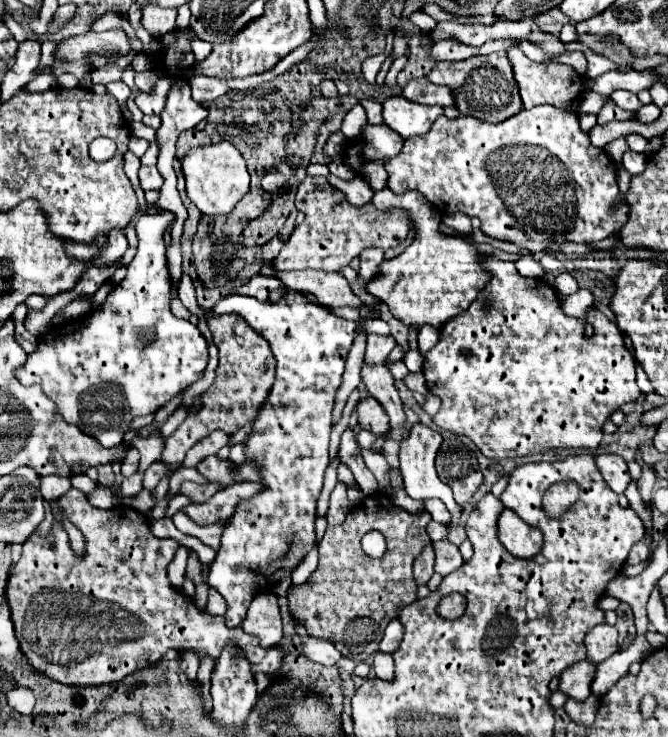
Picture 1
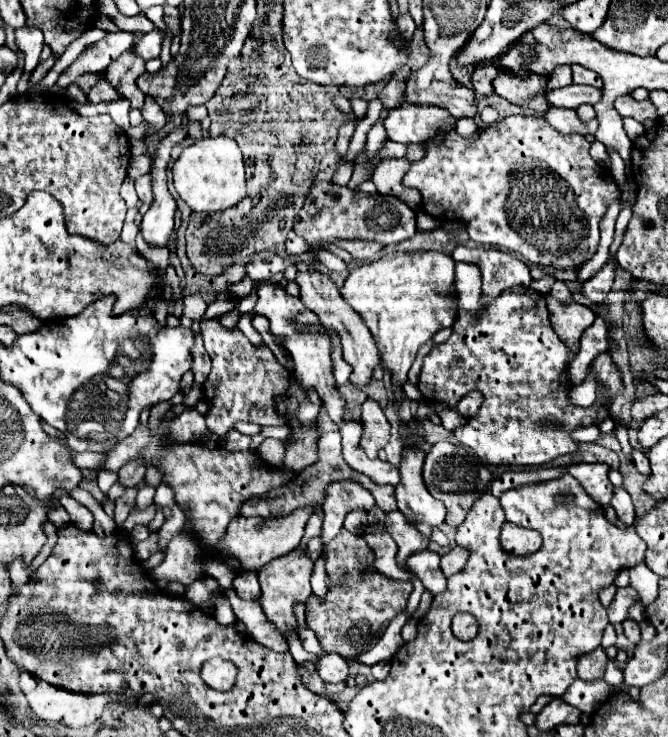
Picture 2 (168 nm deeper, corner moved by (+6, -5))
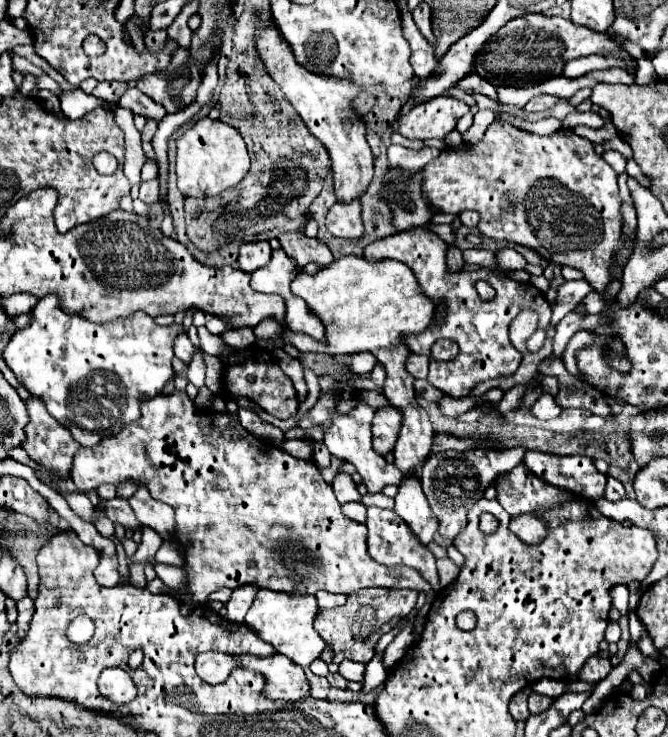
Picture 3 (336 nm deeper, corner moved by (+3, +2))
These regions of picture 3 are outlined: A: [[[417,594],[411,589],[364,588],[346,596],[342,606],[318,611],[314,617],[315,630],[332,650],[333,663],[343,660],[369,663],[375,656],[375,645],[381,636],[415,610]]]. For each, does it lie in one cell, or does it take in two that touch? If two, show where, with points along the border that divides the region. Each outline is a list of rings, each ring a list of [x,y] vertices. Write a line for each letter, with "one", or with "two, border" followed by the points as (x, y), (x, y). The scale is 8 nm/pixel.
A: one

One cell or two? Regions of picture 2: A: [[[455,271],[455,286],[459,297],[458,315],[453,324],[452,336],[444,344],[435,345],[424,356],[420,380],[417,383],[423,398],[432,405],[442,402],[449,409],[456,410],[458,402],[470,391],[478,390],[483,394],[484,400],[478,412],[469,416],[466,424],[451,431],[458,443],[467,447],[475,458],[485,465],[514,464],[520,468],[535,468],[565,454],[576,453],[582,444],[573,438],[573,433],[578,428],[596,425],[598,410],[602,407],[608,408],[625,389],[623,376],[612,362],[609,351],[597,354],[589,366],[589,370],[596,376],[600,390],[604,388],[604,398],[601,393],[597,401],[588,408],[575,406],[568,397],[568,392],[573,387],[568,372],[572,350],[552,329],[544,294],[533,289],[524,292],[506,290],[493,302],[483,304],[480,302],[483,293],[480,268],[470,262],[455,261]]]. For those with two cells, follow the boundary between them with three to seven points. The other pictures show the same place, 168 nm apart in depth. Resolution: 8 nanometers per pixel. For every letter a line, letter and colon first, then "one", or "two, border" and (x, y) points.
A: one

